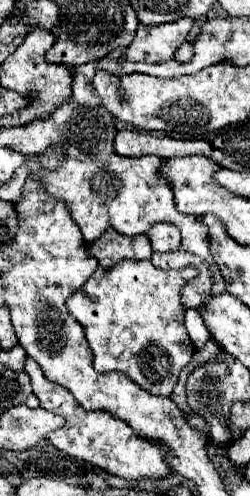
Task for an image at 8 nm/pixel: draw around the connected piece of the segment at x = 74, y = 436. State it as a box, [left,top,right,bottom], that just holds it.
[25,358,171,480]

